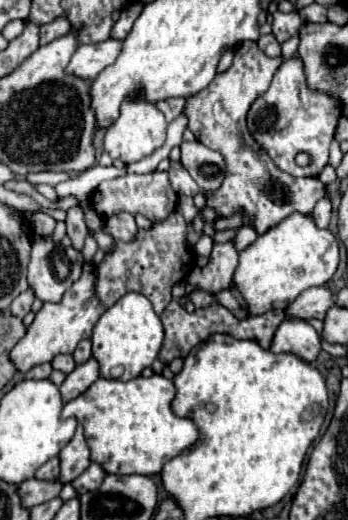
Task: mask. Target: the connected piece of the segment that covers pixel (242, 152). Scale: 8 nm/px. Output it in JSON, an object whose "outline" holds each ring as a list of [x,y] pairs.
{"outline":[[[243,42],[235,52],[231,68],[225,74],[217,74],[207,88],[195,96],[189,96],[185,104],[185,114],[189,118],[187,128],[201,144],[221,152],[227,162],[227,172],[221,188],[203,192],[207,206],[215,208],[221,216],[231,216],[243,210],[245,224],[251,224],[259,234],[265,234],[269,228],[277,226],[291,212],[311,214],[317,200],[325,196],[325,186],[317,178],[293,178],[275,168],[273,160],[259,152],[259,146],[251,138],[245,124],[249,106],[269,88],[281,62],[281,56],[265,56],[265,52],[261,52],[255,42]]]}

